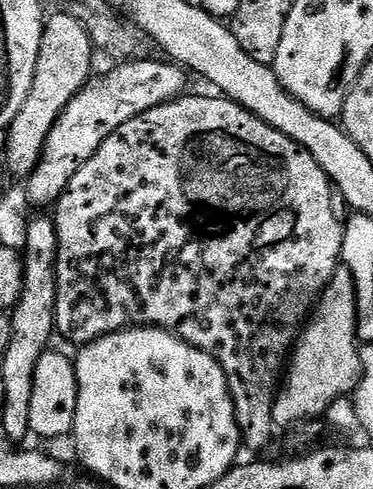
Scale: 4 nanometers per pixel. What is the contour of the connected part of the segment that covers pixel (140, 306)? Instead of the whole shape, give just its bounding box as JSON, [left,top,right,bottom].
[54,94,344,452]

